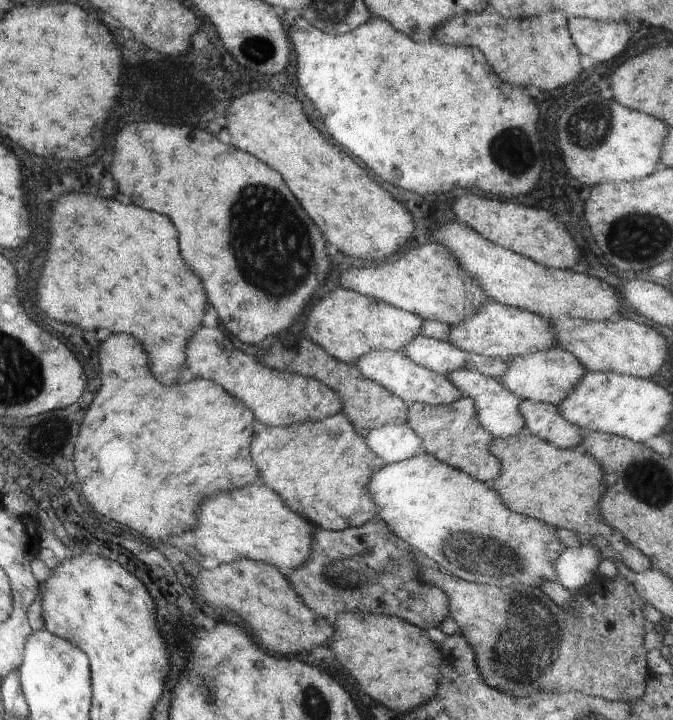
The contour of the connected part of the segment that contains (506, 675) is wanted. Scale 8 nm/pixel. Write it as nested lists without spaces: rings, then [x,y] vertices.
[[[426,565],[421,566],[419,578],[425,585],[436,586],[448,596],[450,616],[474,650],[476,666],[488,686],[512,697],[529,697],[537,692],[560,694],[580,691],[609,701],[627,703],[635,703],[644,694],[650,670],[646,666],[648,651],[644,648],[646,629],[642,613],[643,600],[632,582],[624,576],[607,579],[599,572],[596,573],[592,584],[573,591],[574,604],[570,612],[566,608],[558,608],[539,588],[525,584],[498,588],[471,583]]]

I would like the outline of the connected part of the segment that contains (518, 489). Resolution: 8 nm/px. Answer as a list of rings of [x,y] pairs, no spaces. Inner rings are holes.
[[[526,427],[518,436],[510,436],[510,438],[494,437],[492,444],[490,444],[490,452],[498,458],[498,462],[502,466],[500,476],[494,480],[494,492],[498,492],[502,502],[512,512],[542,520],[554,529],[572,530],[572,532],[580,534],[581,537],[601,536],[608,539],[617,537],[617,533],[606,526],[603,520],[600,520],[601,514],[599,512],[598,514],[586,514],[586,512],[592,512],[592,510],[597,512],[598,502],[600,502],[604,490],[608,490],[608,488],[602,486],[602,476],[600,476],[600,468],[598,468],[596,460],[592,460],[588,454],[580,454],[576,450],[554,448],[554,446],[548,444],[548,441],[534,436]]]

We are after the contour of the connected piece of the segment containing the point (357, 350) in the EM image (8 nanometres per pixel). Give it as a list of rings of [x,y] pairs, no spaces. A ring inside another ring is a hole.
[[[334,288],[328,294],[324,290],[324,296],[316,298],[305,312],[306,335],[330,356],[346,364],[355,365],[362,354],[375,350],[399,352],[411,340],[422,336],[424,330],[425,320],[421,316],[350,289]]]

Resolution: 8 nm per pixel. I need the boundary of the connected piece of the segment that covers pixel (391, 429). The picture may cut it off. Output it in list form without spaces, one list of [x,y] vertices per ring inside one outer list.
[[[405,421],[399,425],[386,424],[380,428],[370,429],[365,442],[385,464],[404,462],[425,452],[420,436]]]

